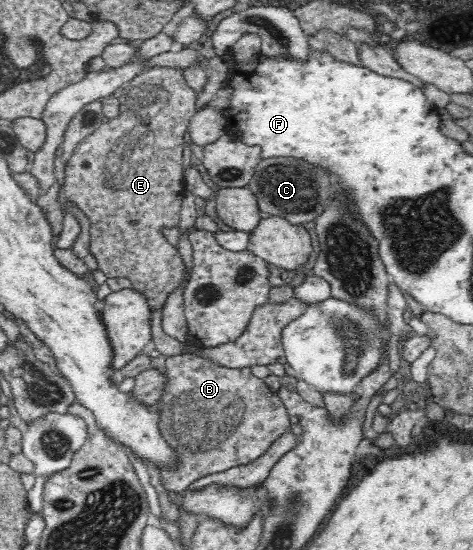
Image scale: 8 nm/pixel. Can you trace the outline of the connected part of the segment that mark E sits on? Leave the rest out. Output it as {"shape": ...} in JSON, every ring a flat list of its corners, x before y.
{"shape":[[155,66,155,67,150,67,147,70,141,70,140,72,138,72,138,74,134,77,134,79,125,83,116,94,117,94,117,97,120,98,121,115,117,116,115,119,107,120,105,124,100,125,100,128,97,129,96,132,93,132,90,136,87,136,83,141,81,141,81,143,78,143,78,146,74,149,73,155,69,158,69,161,66,163,66,166,64,167,65,181,64,181,64,184,62,185,62,188,60,189,60,199,64,203,65,209,66,209,65,203,67,201,72,202,73,204,75,204,77,208,80,208,81,211,83,211,83,213,91,221,91,228,90,228,90,239,91,239,90,242,91,243,90,243,89,251,91,254,95,255,95,257,97,258,98,265,99,265,98,269,101,270,101,272,103,272,107,278,126,278,127,280,131,281,131,284,132,284,131,287,133,289,143,290,144,294,148,297,148,302,149,302,149,305,152,306,152,309,161,312,165,305,165,302,168,300,169,295,171,295,171,293,173,293,173,291,175,291,175,289,177,289,177,287,181,285,181,281,183,281,183,279,187,277,187,265,185,265,185,263,183,263,183,259,181,259,181,256,183,255,179,253,178,249,175,249,175,247,173,247,172,243,170,243,169,241,167,241,167,239,165,239,165,237,163,237,162,229,163,227,169,227,169,228,177,227,179,222,179,209,181,209,182,207,182,201,185,199,185,194,188,193,188,191,186,190,185,181,183,181,183,167,181,166,181,163,183,163,183,149,185,149,186,142,188,140,187,138,188,127,192,117,195,116,198,111,197,107,195,106,195,103,197,103,197,92,192,87,189,87,188,81,184,78,183,69]]}

